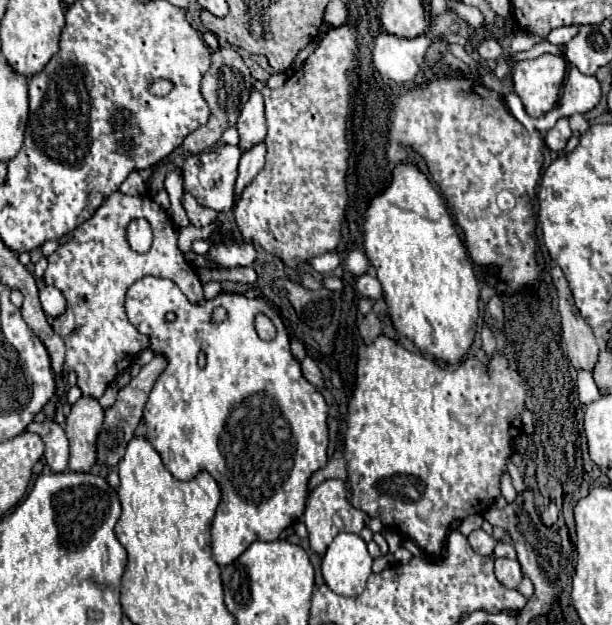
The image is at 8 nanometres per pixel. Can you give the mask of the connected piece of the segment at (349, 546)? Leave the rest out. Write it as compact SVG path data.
M340 532L322 556L322 576L330 590L342 596L360 596L372 574L372 556L358 534Z

